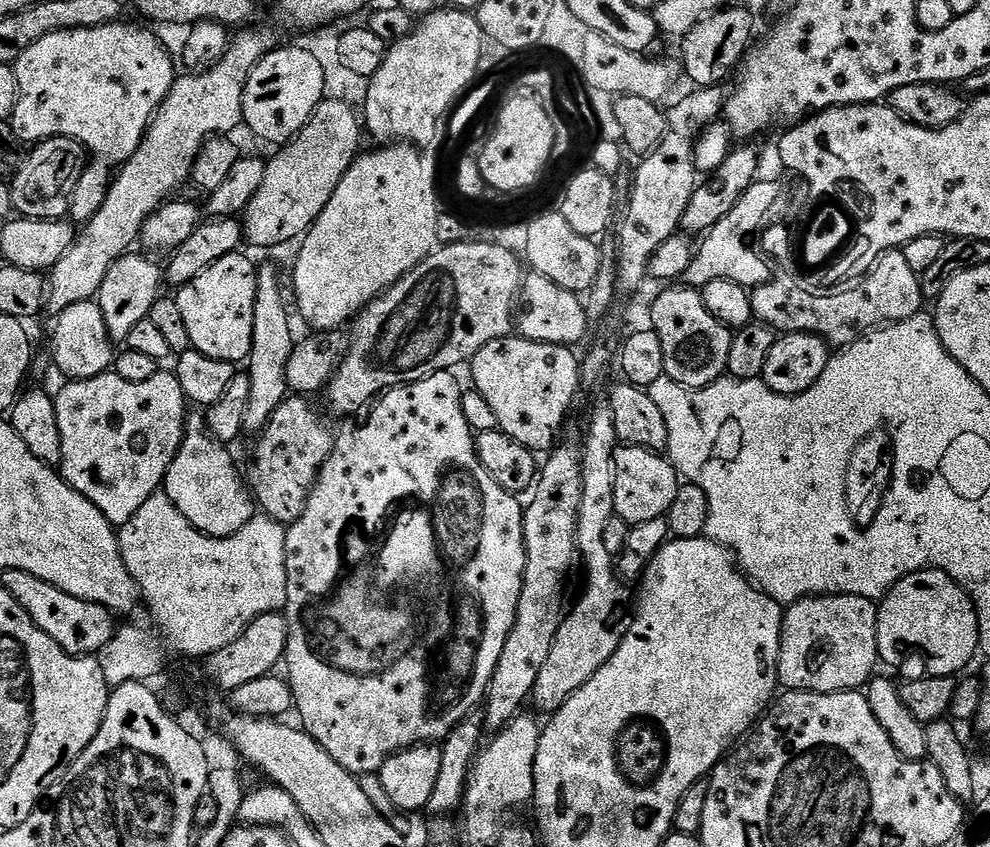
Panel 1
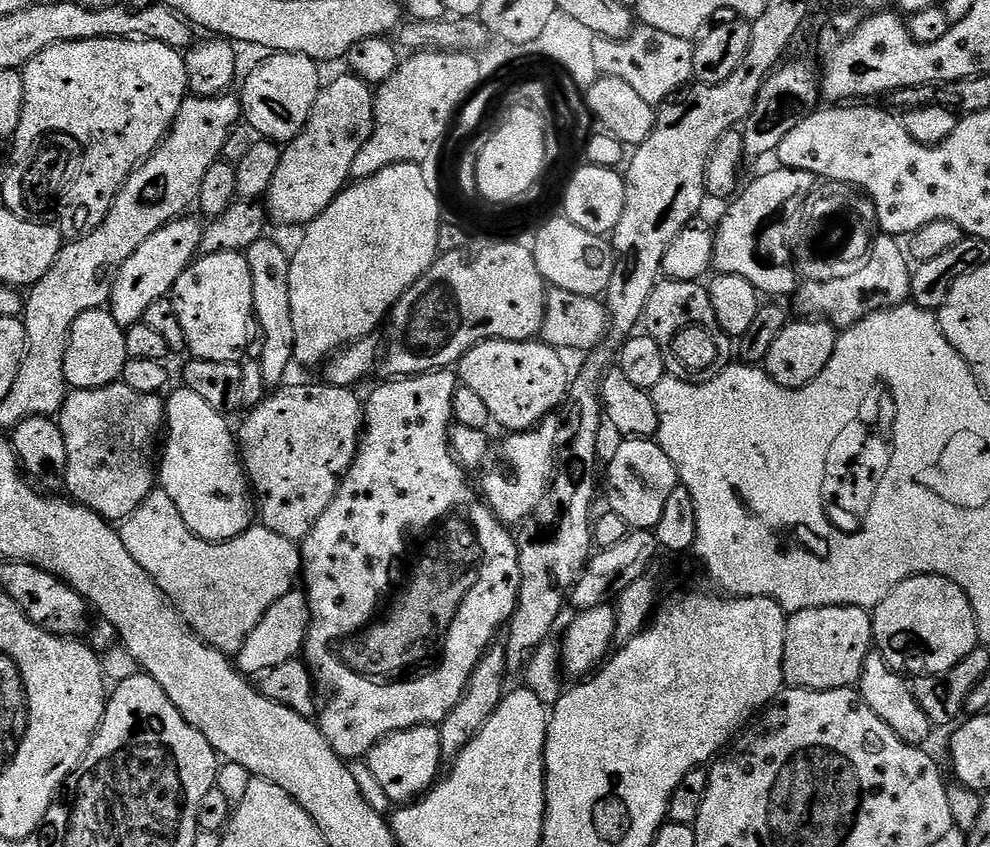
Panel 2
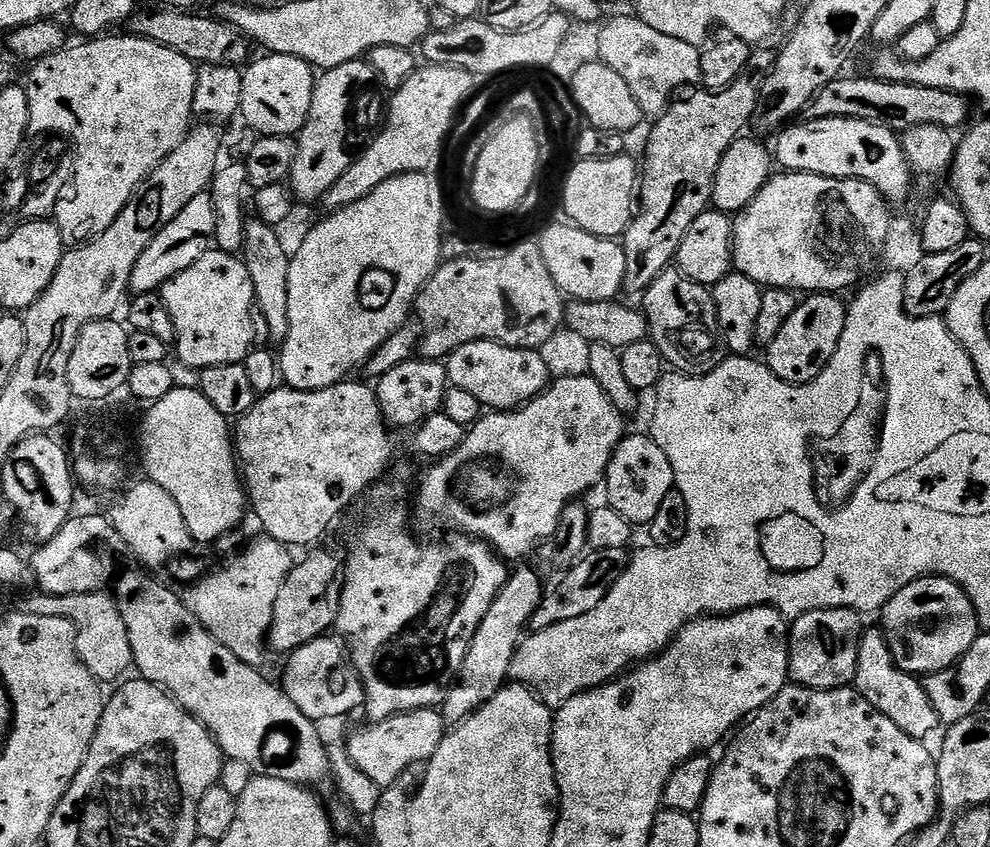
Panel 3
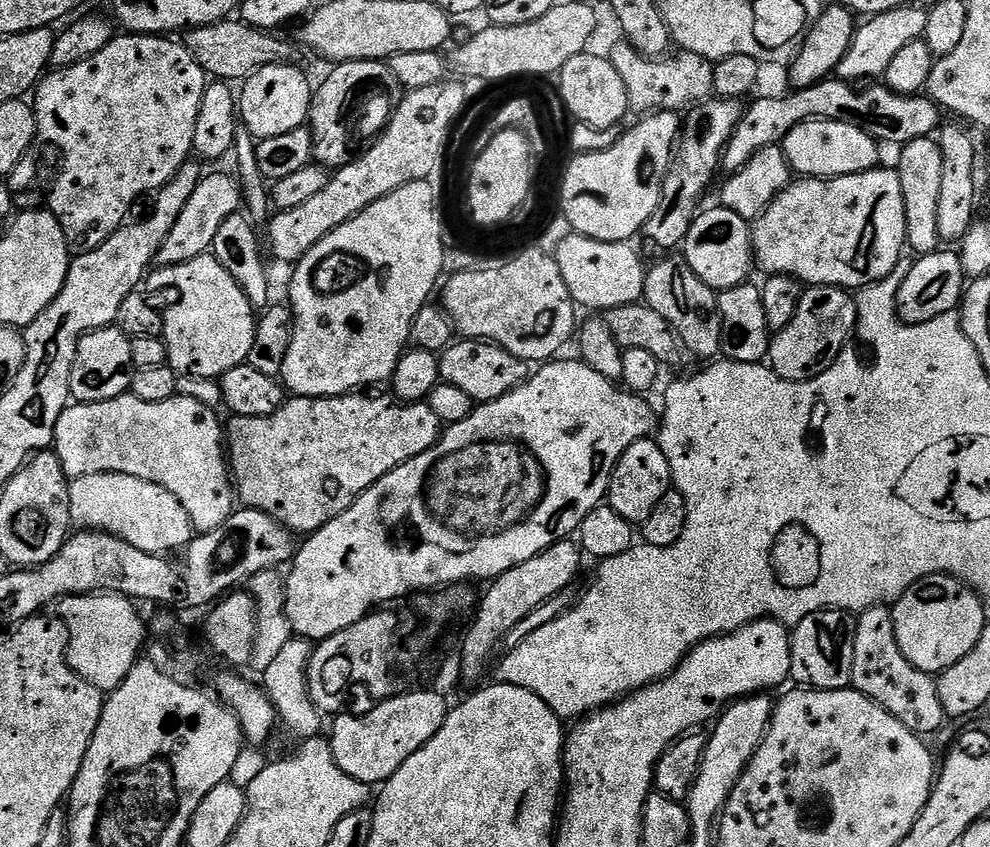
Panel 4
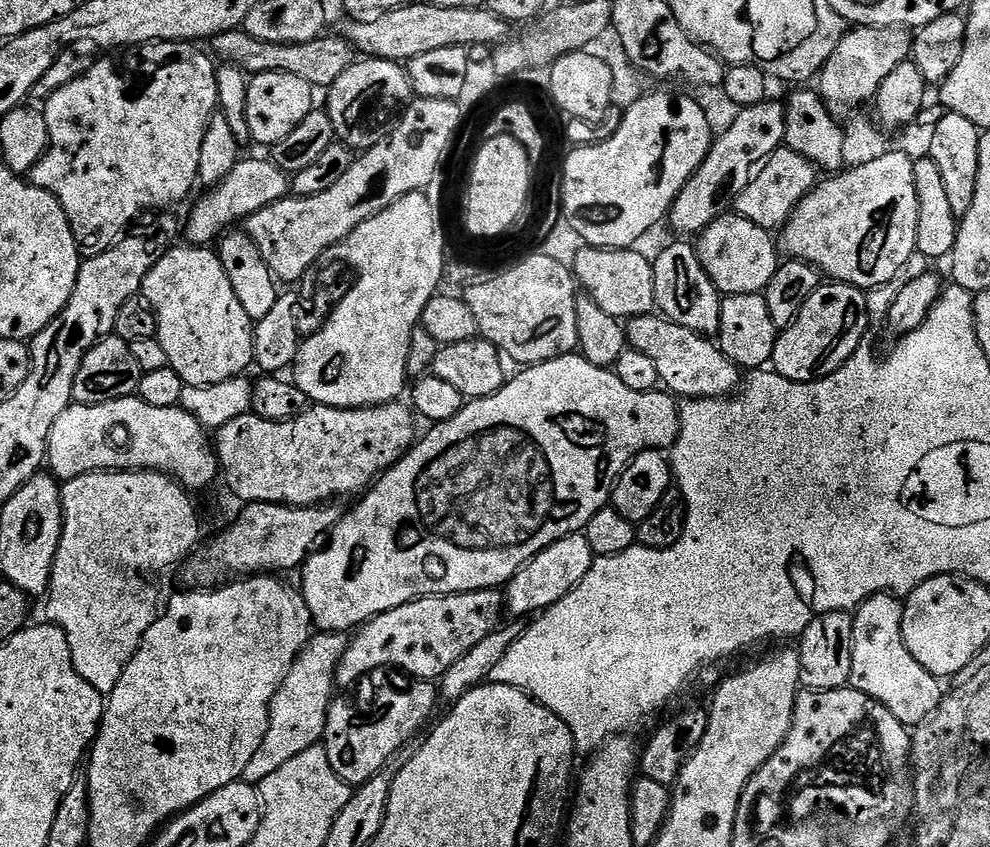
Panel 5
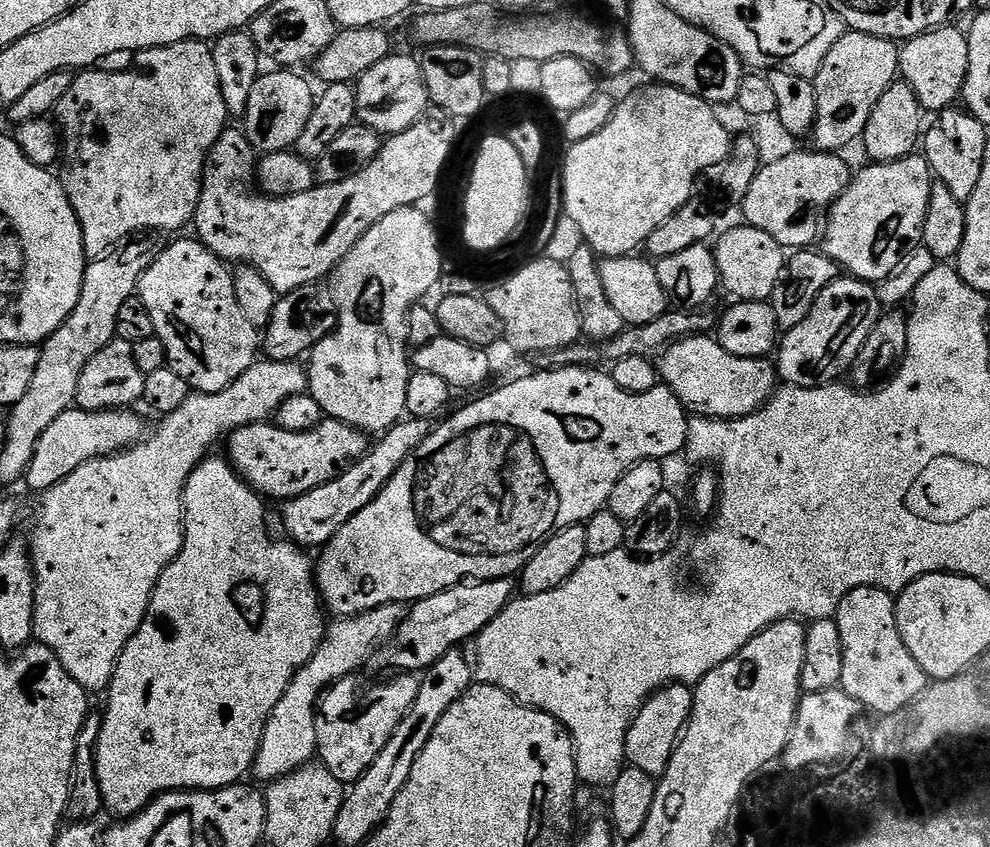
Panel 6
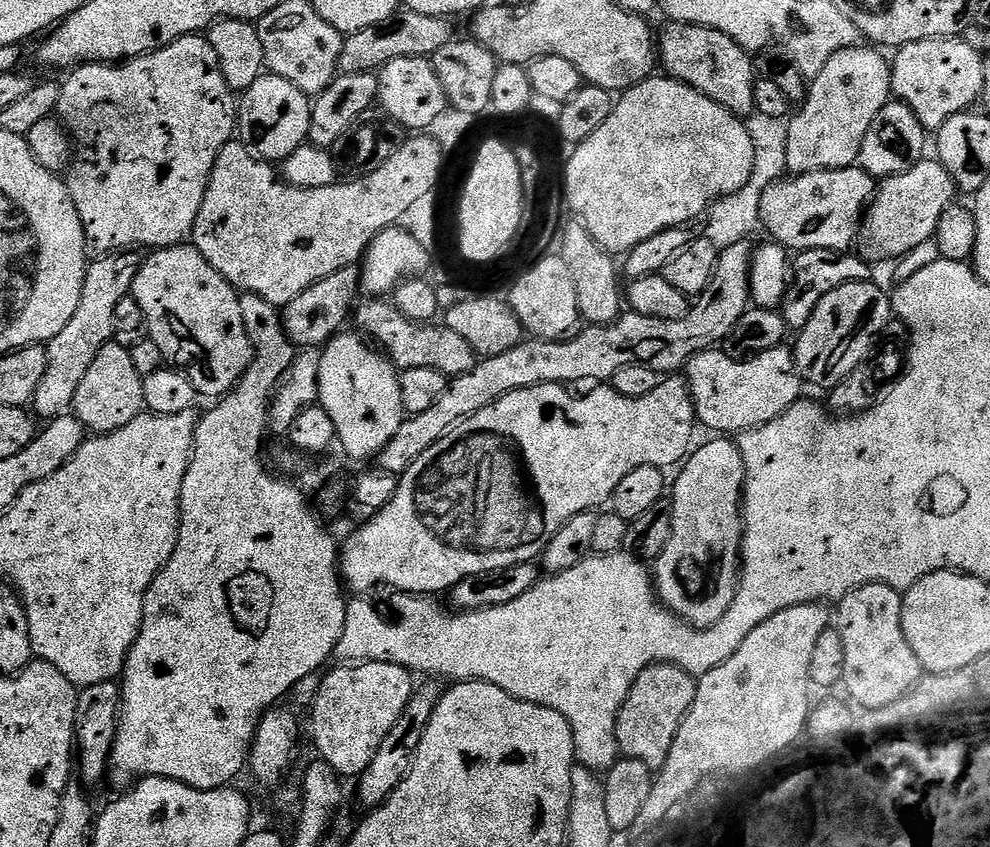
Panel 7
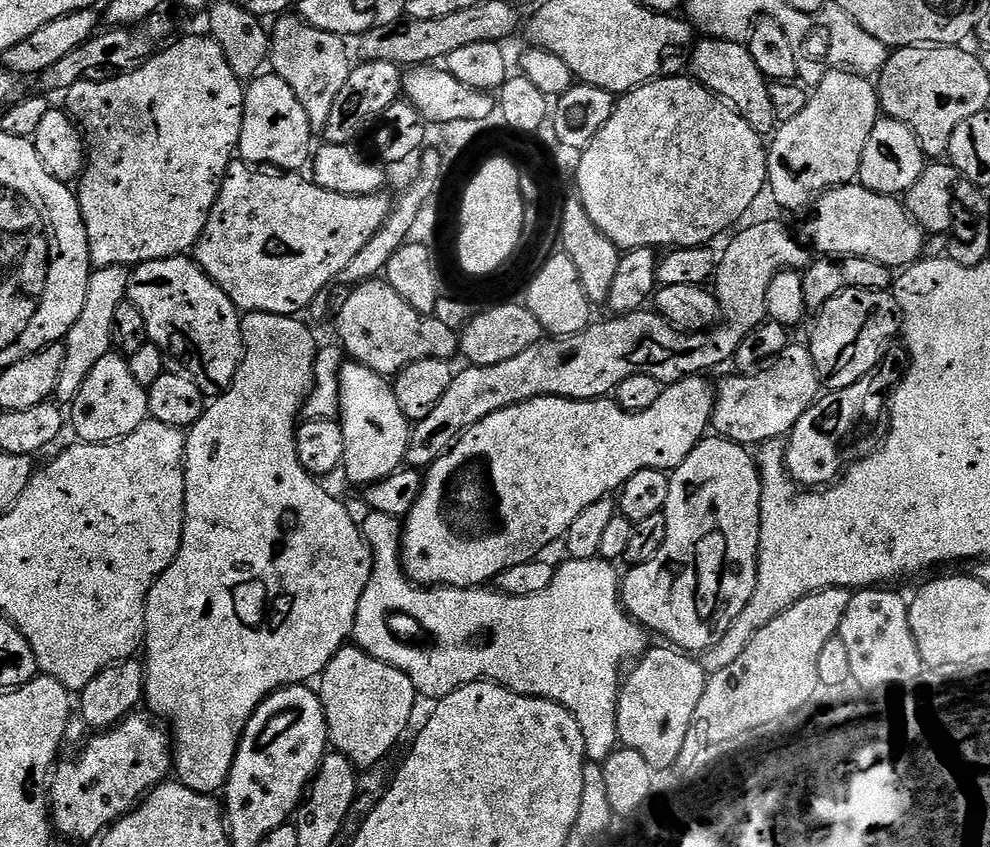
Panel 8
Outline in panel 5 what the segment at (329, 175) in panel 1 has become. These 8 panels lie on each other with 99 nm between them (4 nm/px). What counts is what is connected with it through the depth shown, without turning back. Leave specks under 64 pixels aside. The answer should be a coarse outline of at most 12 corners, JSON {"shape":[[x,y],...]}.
{"shape":[[357,59],[327,89],[336,140],[367,150],[414,99],[405,65]]}

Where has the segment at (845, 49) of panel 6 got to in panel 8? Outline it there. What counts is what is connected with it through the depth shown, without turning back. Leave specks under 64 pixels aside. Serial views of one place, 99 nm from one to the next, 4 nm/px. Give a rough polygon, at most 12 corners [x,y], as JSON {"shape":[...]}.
{"shape":[[835,68],[768,149],[783,210],[860,175],[877,85]]}

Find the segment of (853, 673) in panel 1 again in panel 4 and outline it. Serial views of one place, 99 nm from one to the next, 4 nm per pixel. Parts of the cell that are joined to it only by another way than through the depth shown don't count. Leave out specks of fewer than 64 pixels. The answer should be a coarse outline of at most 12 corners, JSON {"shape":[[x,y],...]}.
{"shape":[[839,610],[791,629],[792,675],[816,690],[846,688],[854,624]]}

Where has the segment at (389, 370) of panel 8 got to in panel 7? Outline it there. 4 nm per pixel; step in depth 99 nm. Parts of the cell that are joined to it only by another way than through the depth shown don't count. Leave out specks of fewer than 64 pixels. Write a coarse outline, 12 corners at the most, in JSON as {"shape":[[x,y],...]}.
{"shape":[[387,299],[355,309],[359,331],[397,369],[451,378],[478,357],[454,330],[415,324]]}

